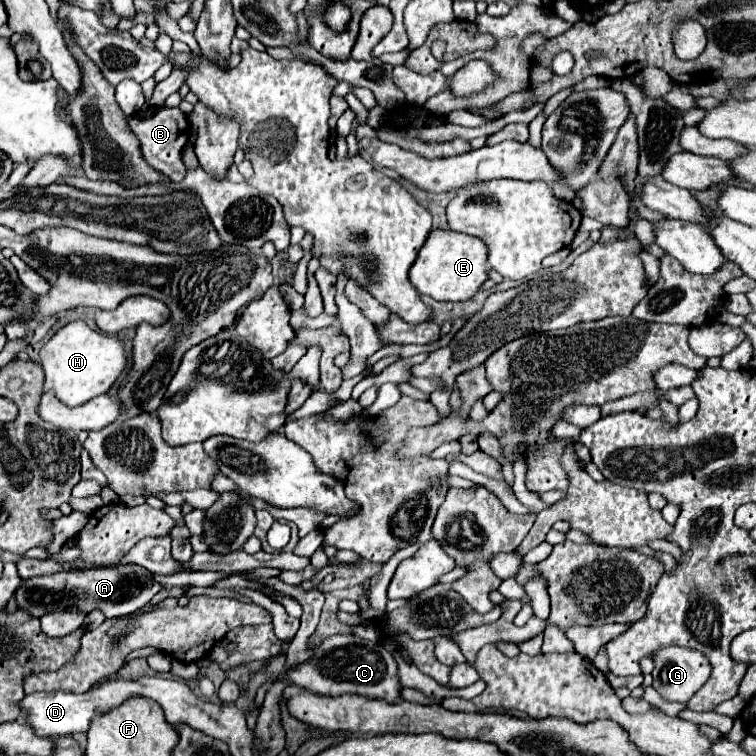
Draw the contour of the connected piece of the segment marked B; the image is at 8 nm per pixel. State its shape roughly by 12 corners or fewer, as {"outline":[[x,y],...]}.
{"outline":[[180,108],[128,116],[142,158],[184,178],[190,124]]}

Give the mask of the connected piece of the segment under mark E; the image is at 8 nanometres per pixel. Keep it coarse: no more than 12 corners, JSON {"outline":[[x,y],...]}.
{"outline":[[434,228],[410,282],[442,302],[488,278],[482,240]]}

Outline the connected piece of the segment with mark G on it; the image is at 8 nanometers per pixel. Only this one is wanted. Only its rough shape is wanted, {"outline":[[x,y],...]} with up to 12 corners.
{"outline":[[696,650],[654,654],[652,686],[666,702],[690,700],[710,676]]}

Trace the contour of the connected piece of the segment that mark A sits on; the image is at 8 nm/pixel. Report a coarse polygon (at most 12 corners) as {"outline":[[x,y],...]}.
{"outline":[[138,564],[32,576],[16,590],[22,612],[146,606],[162,584]]}

